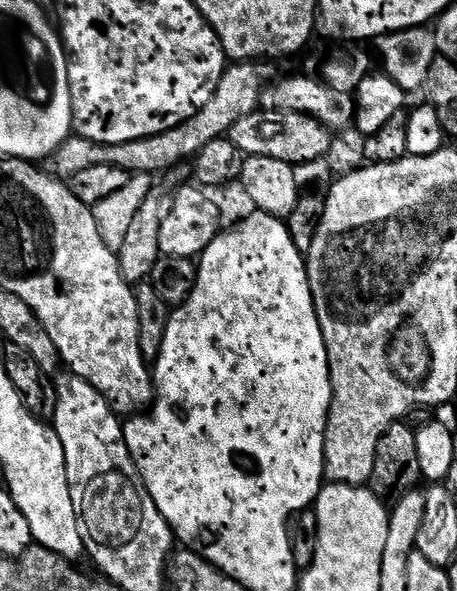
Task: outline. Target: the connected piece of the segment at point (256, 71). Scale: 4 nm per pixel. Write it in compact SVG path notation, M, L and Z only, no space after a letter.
M241 61L227 66L220 85L210 95L206 107L199 109L190 119L178 123L178 127L170 127L158 135L150 135L142 139L130 139L130 143L94 143L85 137L70 136L52 152L50 158L51 172L61 179L70 179L79 175L89 167L118 167L130 175L147 173L157 175L180 165L183 161L191 162L197 153L206 147L206 143L214 143L214 139L227 137L230 127L238 123L238 119L246 119L246 115L257 112L261 108L260 96L273 84L272 76L276 69L272 63Z

